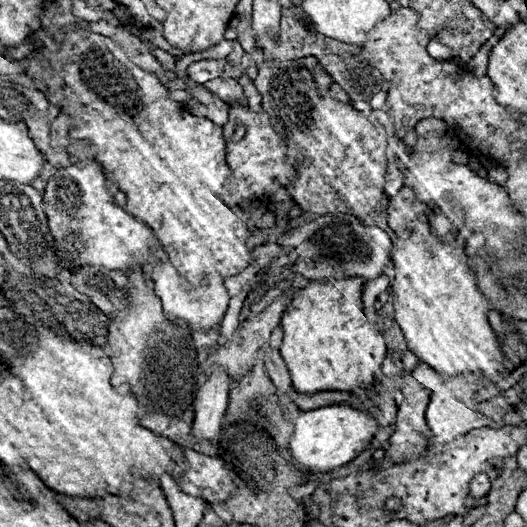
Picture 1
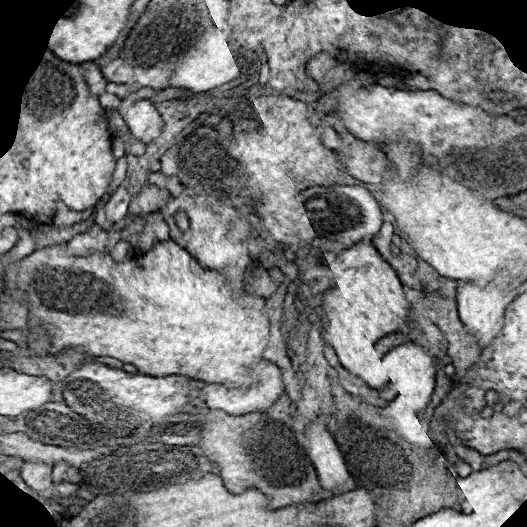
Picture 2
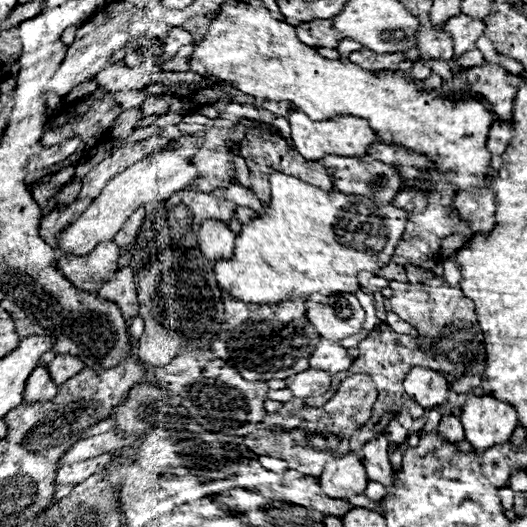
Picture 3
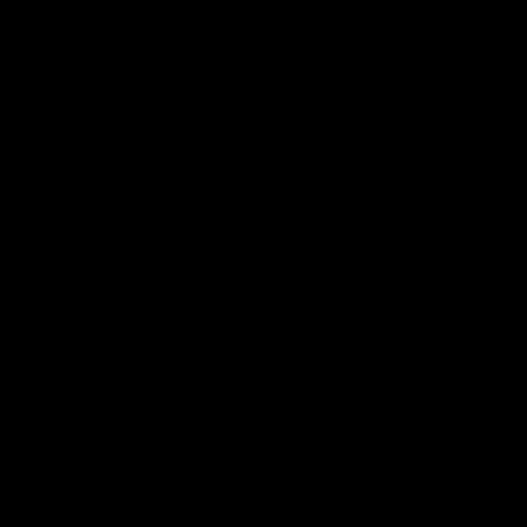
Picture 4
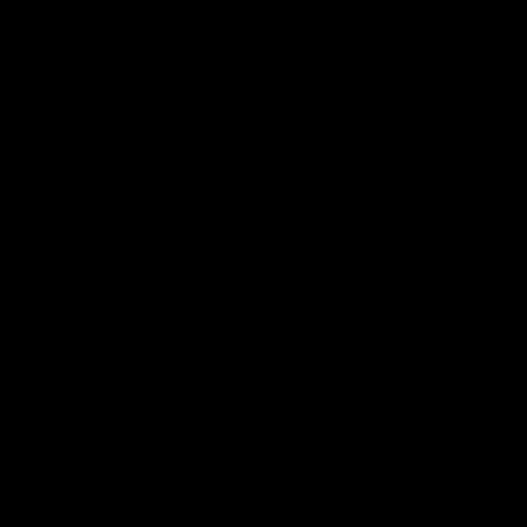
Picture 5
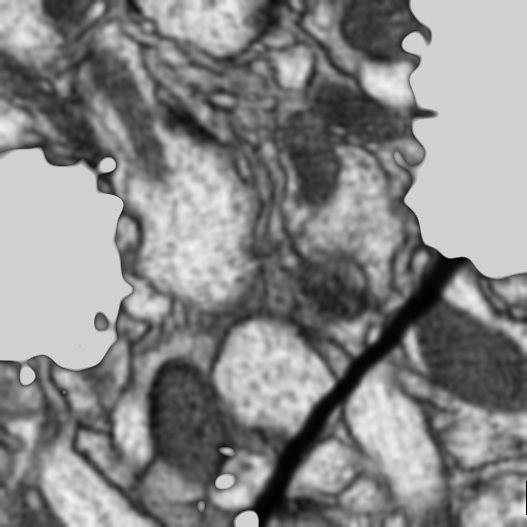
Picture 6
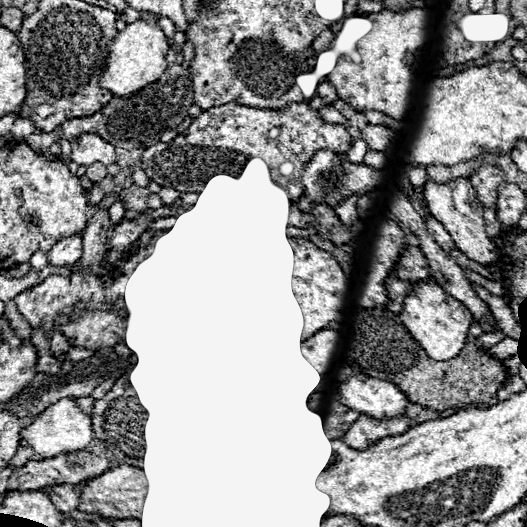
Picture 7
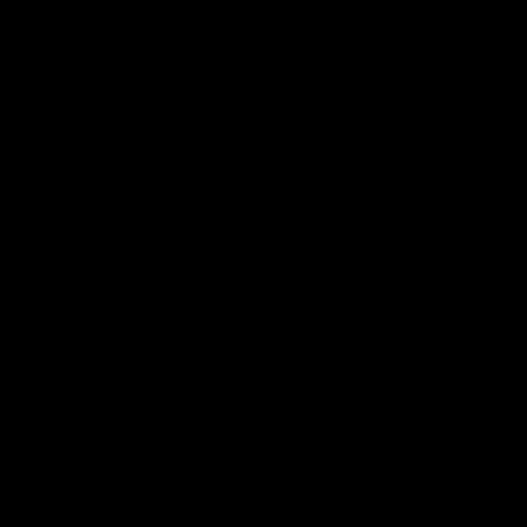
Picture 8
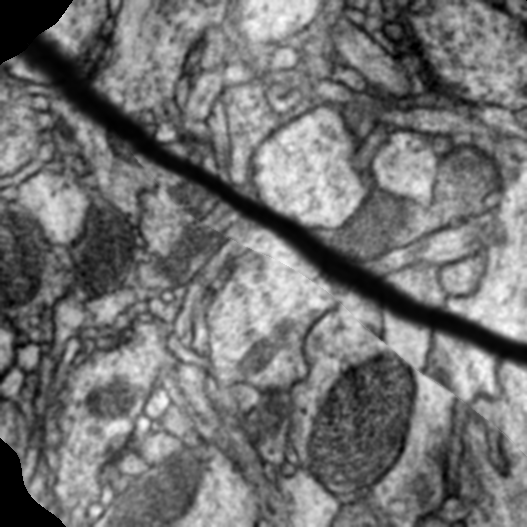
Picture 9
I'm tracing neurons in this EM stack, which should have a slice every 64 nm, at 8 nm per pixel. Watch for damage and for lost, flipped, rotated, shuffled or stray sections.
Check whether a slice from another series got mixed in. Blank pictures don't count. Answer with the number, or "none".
3

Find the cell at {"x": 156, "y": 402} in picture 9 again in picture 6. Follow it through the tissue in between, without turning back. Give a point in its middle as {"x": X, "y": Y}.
{"x": 170, "y": 53}

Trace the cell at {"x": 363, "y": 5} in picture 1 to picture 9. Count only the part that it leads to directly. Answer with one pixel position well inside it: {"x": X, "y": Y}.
{"x": 57, "y": 203}

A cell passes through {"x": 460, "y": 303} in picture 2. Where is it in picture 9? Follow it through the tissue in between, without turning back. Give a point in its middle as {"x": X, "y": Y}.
{"x": 379, "y": 67}

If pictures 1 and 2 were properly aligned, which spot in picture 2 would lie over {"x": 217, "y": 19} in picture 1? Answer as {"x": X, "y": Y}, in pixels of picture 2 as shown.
{"x": 99, "y": 154}

